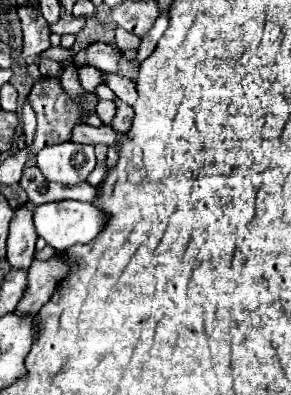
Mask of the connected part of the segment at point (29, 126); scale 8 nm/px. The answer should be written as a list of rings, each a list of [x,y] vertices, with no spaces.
[[[28,98],[26,99],[23,107],[22,107],[22,113],[20,115],[20,120],[22,122],[23,131],[26,136],[25,144],[31,144],[34,138],[35,130],[36,130],[36,117],[35,113],[28,101]]]

